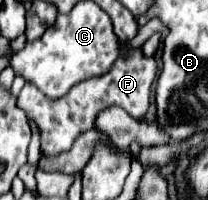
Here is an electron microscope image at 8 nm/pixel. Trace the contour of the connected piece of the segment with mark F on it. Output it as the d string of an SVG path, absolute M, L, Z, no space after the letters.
M131 50L129 58L117 58L115 66L99 76L99 78L89 78L79 84L75 84L63 98L51 100L43 92L35 90L35 86L25 84L21 90L21 102L17 106L25 110L29 118L37 122L41 128L41 152L43 156L59 156L61 152L71 150L73 142L77 140L79 134L95 128L95 118L99 116L101 110L109 106L119 106L133 118L141 120L151 104L151 88L153 82L159 76L159 66L155 58L147 58L143 50Z

